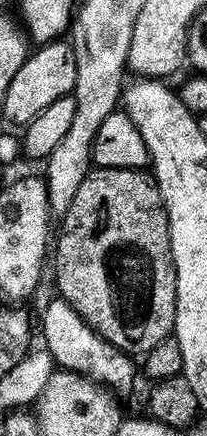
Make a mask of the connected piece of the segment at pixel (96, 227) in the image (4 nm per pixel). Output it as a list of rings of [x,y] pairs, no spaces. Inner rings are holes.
[[[107,168],[101,169],[101,171],[101,174],[93,173],[84,182],[77,192],[76,198],[70,204],[69,210],[61,217],[56,251],[52,257],[52,278],[54,286],[56,282],[57,292],[60,293],[59,301],[66,308],[70,308],[70,312],[74,312],[74,316],[78,316],[78,320],[82,320],[82,326],[100,344],[106,344],[106,348],[114,348],[114,352],[122,352],[122,356],[143,360],[150,352],[155,352],[157,348],[173,342],[176,336],[176,261],[174,252],[170,248],[170,224],[166,212],[164,188],[151,174],[131,174]]]

